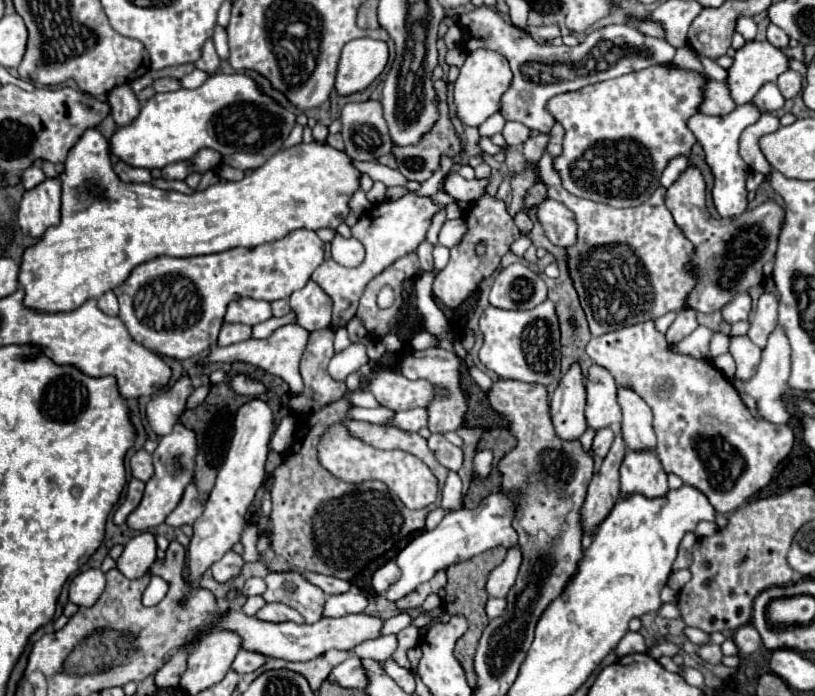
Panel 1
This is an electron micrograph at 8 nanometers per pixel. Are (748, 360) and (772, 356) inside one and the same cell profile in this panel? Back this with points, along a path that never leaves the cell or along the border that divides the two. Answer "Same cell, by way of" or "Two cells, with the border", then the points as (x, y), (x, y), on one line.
Two cells, with the border (734, 378), (739, 378), (743, 381), (746, 381), (753, 377), (753, 375), (755, 375), (755, 373), (758, 371), (759, 363), (762, 357), (762, 350)

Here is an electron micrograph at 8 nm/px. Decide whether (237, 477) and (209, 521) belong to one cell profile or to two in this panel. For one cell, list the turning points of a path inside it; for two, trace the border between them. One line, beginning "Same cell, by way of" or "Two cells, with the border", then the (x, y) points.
Same cell, by way of (219, 500)

